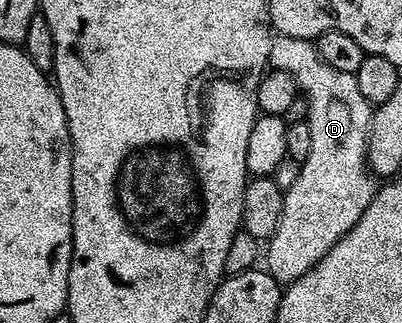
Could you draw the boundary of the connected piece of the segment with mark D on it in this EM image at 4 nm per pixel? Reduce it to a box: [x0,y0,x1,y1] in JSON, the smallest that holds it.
[267,36,374,286]

